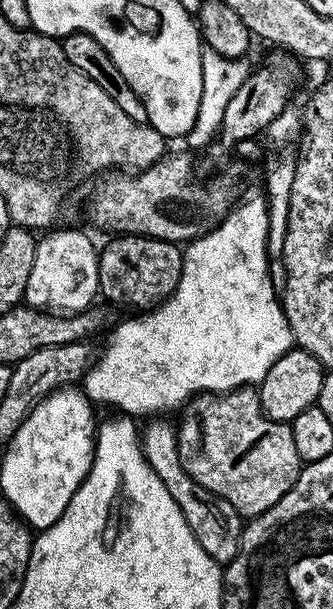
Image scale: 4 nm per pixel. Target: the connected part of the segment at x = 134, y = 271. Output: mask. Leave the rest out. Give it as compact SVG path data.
M120 234L109 242L105 248L99 249L98 278L100 292L108 300L125 300L128 304L144 304L147 300L160 302L176 291L180 275L184 269L184 253L179 243L171 240L156 240L153 236L137 236Z

